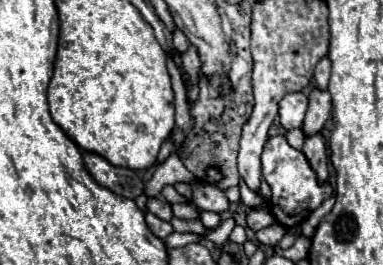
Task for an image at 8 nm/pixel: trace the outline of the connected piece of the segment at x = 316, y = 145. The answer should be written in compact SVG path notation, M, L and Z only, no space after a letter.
M322 133L308 137L302 153L306 155L312 171L316 173L318 183L326 183L328 181L328 155L326 155L326 145L324 145Z

